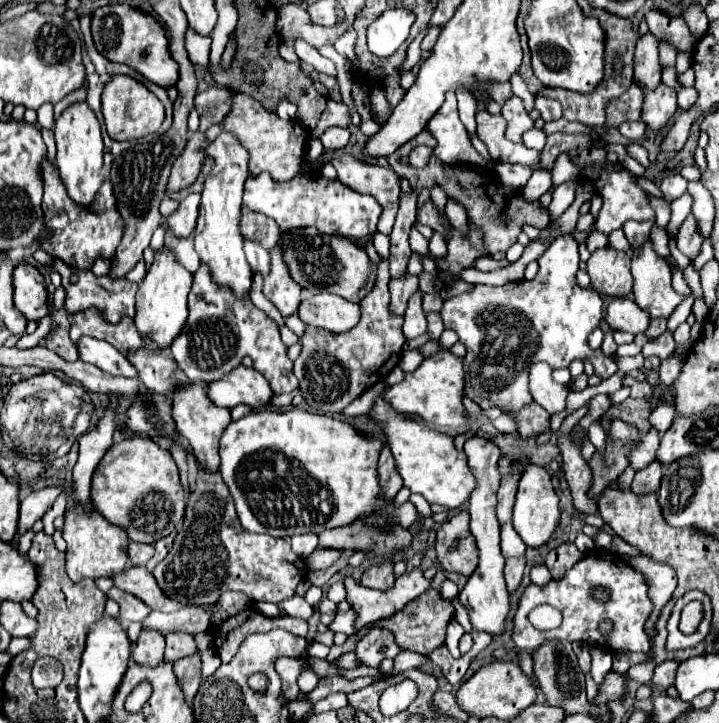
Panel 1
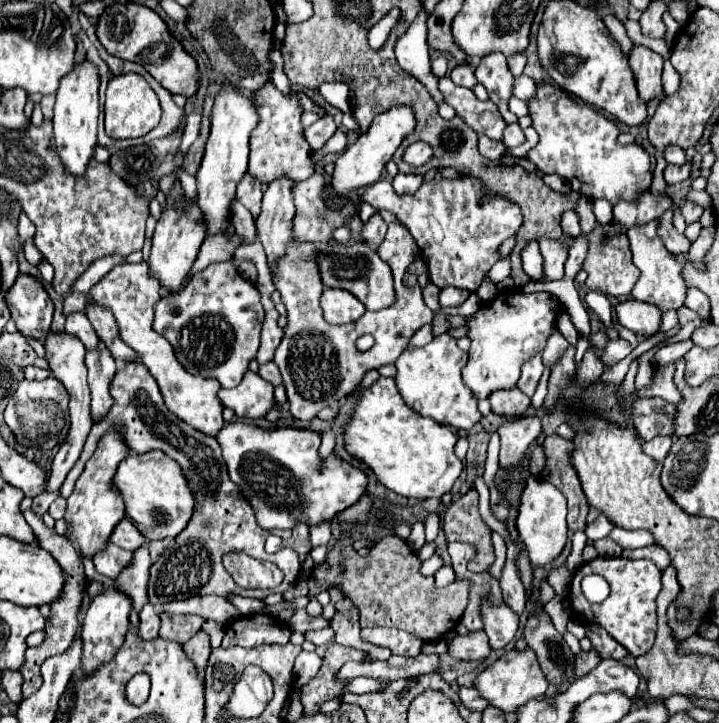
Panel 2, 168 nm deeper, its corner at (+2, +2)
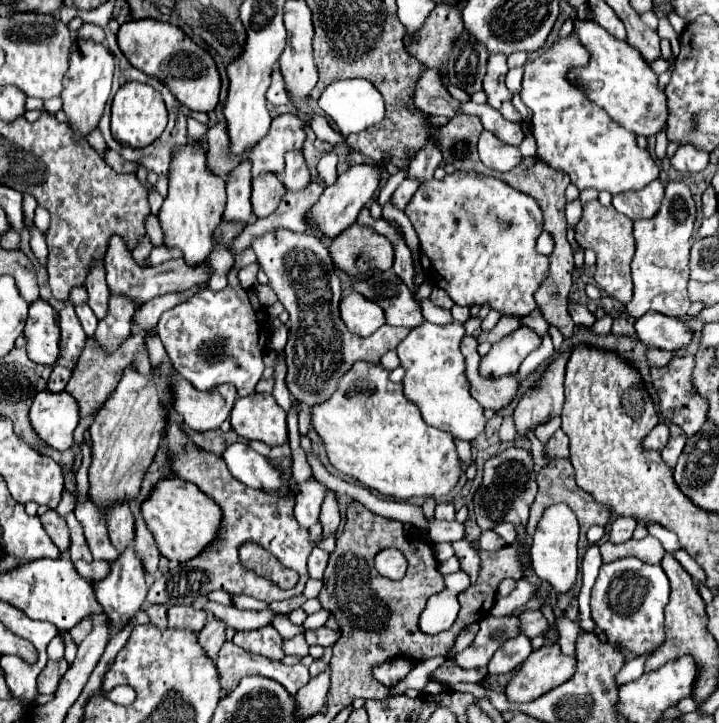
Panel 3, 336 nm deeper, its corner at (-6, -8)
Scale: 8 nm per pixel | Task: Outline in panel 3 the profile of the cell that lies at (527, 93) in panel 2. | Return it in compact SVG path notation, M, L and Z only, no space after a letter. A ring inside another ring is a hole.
M512 68L512 70L508 70L506 86L508 86L510 92L518 92L518 90L522 88L522 74L524 74L522 68Z

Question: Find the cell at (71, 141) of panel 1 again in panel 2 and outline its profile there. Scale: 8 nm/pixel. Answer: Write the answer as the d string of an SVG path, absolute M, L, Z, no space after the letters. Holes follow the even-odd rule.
M84 62L76 64L74 72L70 76L64 76L60 80L60 88L56 92L56 104L54 104L54 140L56 140L56 152L64 164L64 168L72 176L84 176L90 160L94 158L96 150L96 128L98 128L98 70L94 64Z

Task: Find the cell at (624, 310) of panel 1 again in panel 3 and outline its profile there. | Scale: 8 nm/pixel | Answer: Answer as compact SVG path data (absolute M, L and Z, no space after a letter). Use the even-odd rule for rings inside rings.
M658 312L644 314L636 320L638 338L654 348L662 350L680 350L686 348L694 336L692 328L682 318L664 316Z

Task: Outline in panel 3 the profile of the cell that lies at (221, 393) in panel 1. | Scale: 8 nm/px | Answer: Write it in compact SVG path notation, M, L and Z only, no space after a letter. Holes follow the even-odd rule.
M250 394L246 398L238 398L230 414L232 430L246 438L246 440L260 440L270 448L282 446L288 442L288 428L286 428L286 412L274 402L272 394Z

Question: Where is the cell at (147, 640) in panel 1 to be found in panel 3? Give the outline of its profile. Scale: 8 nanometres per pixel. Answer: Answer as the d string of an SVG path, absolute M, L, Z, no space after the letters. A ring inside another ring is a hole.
M148 604L148 616L150 616L150 622L156 624L158 628L166 628L168 626L168 620L166 620L166 606L160 606L160 604Z

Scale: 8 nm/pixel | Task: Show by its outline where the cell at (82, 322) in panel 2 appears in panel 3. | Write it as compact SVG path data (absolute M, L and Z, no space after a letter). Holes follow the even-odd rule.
M88 304L76 306L76 316L78 316L78 320L80 320L84 332L86 332L86 334L94 334L96 324L98 324L98 318L96 318L94 312L90 310L90 306L88 306Z

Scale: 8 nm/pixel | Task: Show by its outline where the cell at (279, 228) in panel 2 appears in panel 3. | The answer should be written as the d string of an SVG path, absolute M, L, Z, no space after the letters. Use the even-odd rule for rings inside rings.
M288 150L284 160L286 160L286 170L282 182L288 186L288 190L298 190L306 186L306 182L310 182L310 170L304 154L300 150Z

